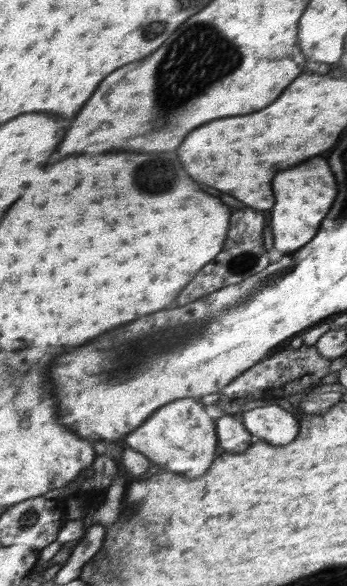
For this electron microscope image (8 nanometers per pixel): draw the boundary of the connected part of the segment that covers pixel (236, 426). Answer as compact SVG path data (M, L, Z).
M224 414L217 420L217 440L227 452L245 452L255 441L252 434L245 430L244 424L237 422L233 415Z

